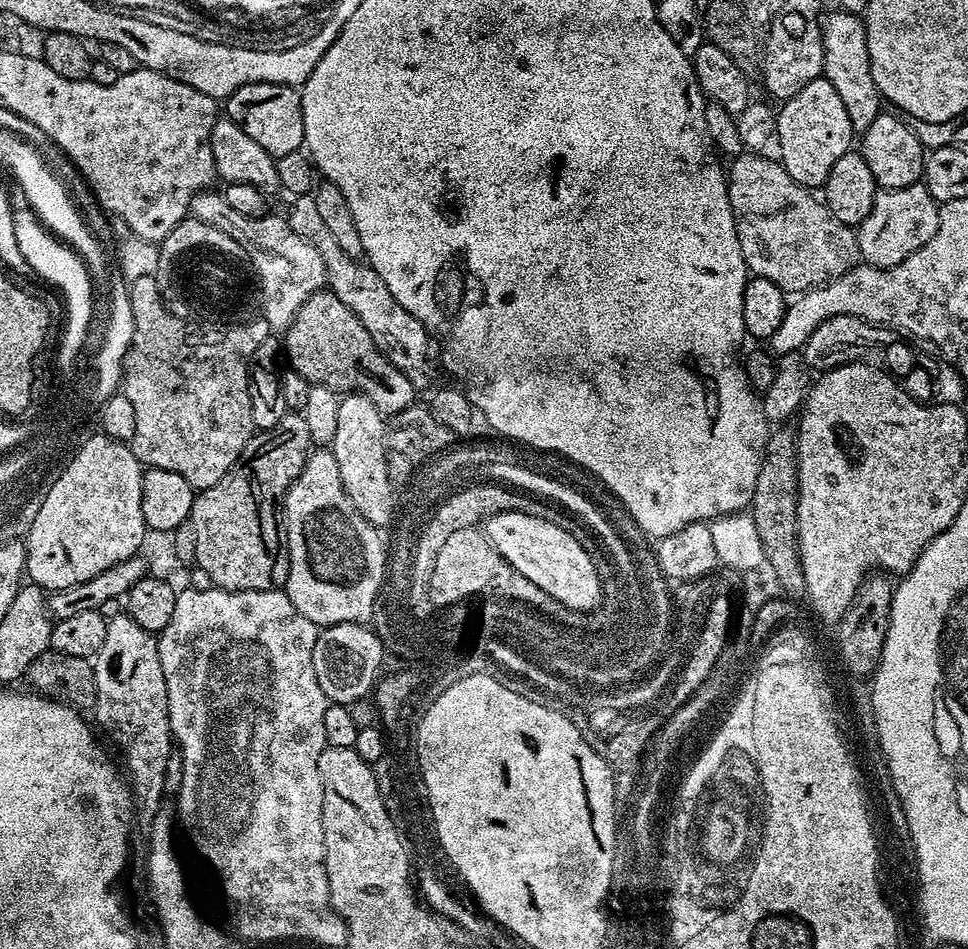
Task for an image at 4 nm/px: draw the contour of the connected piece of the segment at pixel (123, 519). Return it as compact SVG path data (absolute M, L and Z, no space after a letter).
M95 434L89 438L84 445L74 454L74 458L66 466L66 470L62 471L62 476L58 478L58 482L51 487L50 494L46 495L46 500L42 504L41 510L38 512L38 518L32 520L30 530L26 533L26 576L31 583L37 588L45 590L55 590L65 588L66 586L74 586L78 582L86 582L90 578L94 578L94 574L102 574L102 570L110 570L110 566L114 566L118 562L122 562L126 558L137 555L141 551L140 543L144 540L144 532L146 533L146 525L142 518L142 482L144 481L144 472L136 455L132 453L131 447L125 441L112 440L109 436L103 434Z

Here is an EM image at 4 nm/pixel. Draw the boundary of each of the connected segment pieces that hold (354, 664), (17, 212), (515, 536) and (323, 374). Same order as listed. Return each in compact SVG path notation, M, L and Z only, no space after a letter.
M330 624L314 642L314 674L324 695L334 704L352 704L373 691L381 675L380 663L386 659L386 649L371 627L363 624Z
M22 206L22 209L15 209L13 213L16 241L31 271L39 279L48 281L51 287L59 290L59 293L64 294L69 299L71 307L80 312L80 316L87 316L92 320L90 273L82 258L68 244L52 235L31 209Z
M503 512L484 521L482 531L493 546L518 570L526 574L534 586L546 590L550 598L562 602L574 611L591 613L599 609L602 597L602 581L597 571L597 561L580 544L579 539L566 528L554 526L542 518L534 518L521 512Z
M330 290L313 294L296 311L296 317L282 336L282 352L290 363L291 371L302 374L311 385L321 384L341 393L362 394L374 402L381 416L391 418L402 410L413 407L418 390L378 350L374 338L358 322L354 310L346 306Z

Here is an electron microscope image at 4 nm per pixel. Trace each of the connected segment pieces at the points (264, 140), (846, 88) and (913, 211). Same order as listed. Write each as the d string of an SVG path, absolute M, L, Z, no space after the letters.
M254 82L244 84L226 97L228 104L227 119L233 120L249 138L254 138L266 154L273 158L301 151L304 142L304 115L300 92L293 85L278 82Z
M835 10L823 17L822 35L824 37L824 70L823 79L838 90L838 98L842 98L842 106L846 106L846 114L850 114L850 126L853 133L863 134L874 122L874 118L882 115L882 97L874 82L874 74L870 66L868 53L868 29L865 21L857 13Z
M923 182L905 188L877 191L870 214L866 214L866 218L855 229L863 263L876 270L898 266L910 258L910 254L926 246L930 238L934 238L939 217L940 204L928 193L928 187Z

